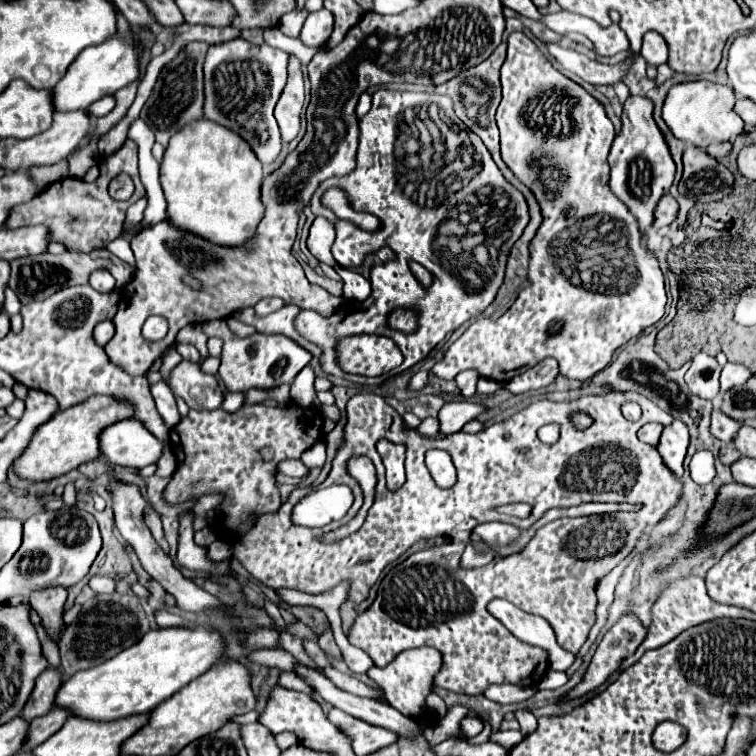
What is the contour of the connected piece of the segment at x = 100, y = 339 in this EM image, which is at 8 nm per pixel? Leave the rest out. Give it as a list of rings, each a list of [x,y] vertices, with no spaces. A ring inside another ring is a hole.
[[[109,320],[99,322],[99,324],[97,324],[97,328],[93,330],[95,342],[97,342],[99,346],[105,346],[105,344],[113,338],[113,334],[115,334],[115,328],[113,328],[113,322],[109,322]]]

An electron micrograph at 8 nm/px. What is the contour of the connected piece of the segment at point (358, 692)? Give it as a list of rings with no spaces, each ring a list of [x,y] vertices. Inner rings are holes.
[[[325,668],[323,674],[325,674],[329,680],[333,680],[333,684],[335,684],[337,688],[341,688],[341,690],[345,690],[345,692],[351,692],[351,694],[355,694],[355,696],[367,696],[367,698],[377,698],[377,696],[379,696],[379,698],[383,698],[381,692],[365,686],[363,682],[359,682],[357,678],[349,676],[349,674],[341,674],[341,672],[335,670],[335,668]]]

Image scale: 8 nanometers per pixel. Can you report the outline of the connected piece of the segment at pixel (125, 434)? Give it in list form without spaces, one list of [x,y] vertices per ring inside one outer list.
[[[119,420],[101,432],[101,456],[113,466],[143,468],[155,464],[161,456],[163,444],[139,422]]]

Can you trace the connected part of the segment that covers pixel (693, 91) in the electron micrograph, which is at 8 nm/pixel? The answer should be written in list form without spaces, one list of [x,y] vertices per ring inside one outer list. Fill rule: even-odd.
[[[695,80],[695,82],[675,84],[667,92],[663,104],[663,120],[667,122],[675,138],[699,148],[707,148],[713,142],[725,142],[725,140],[733,142],[735,136],[743,132],[743,120],[733,110],[733,106],[735,106],[733,88],[707,80]]]

